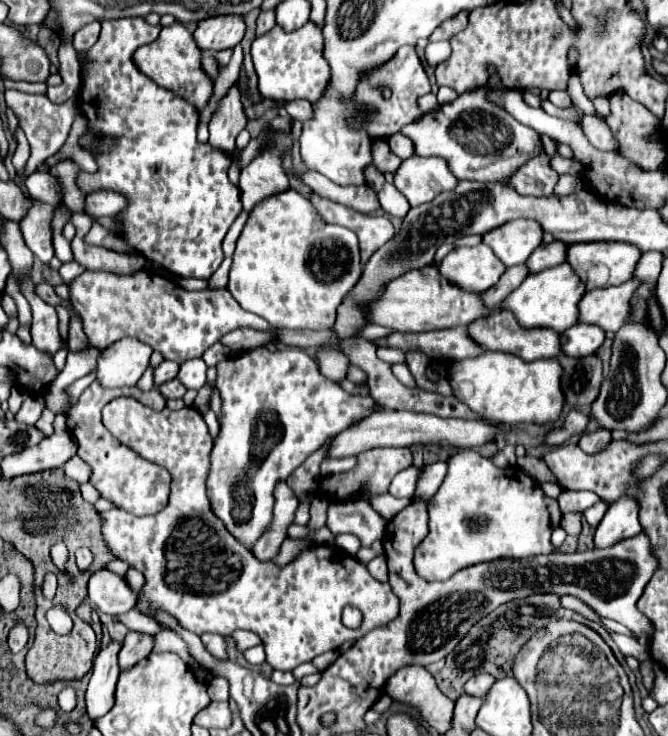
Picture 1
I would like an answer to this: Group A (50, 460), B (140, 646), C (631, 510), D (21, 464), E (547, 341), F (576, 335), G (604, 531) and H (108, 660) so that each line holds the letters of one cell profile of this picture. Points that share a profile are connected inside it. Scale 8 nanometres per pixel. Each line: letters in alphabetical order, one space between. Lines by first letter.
A D
B
C G
E
F
H

